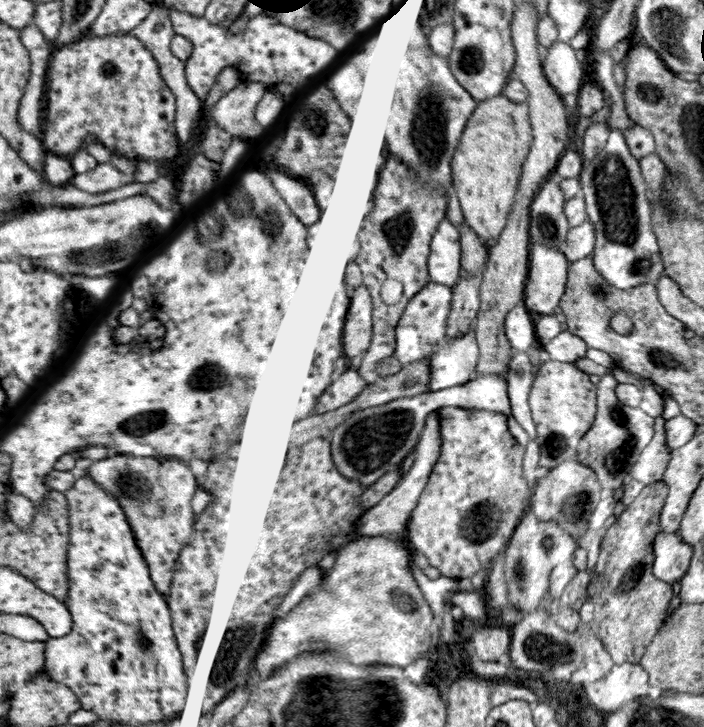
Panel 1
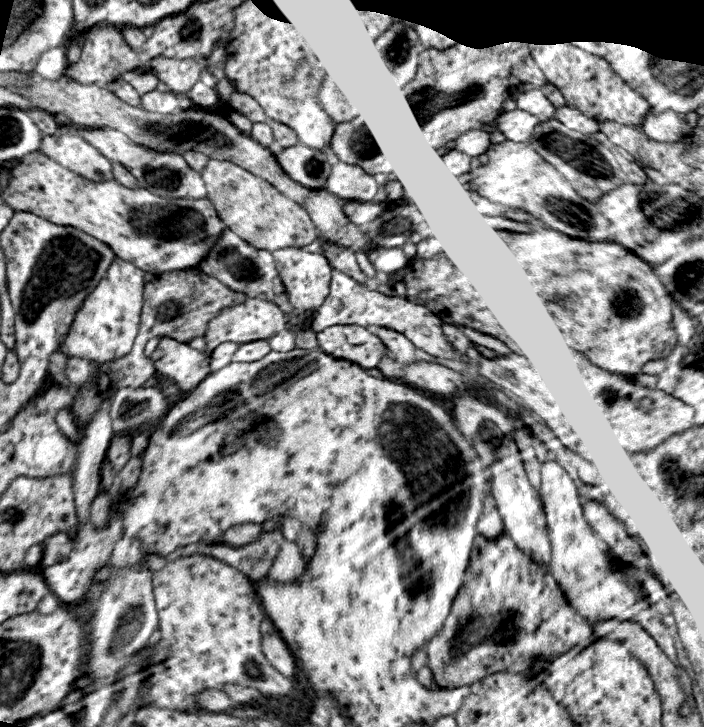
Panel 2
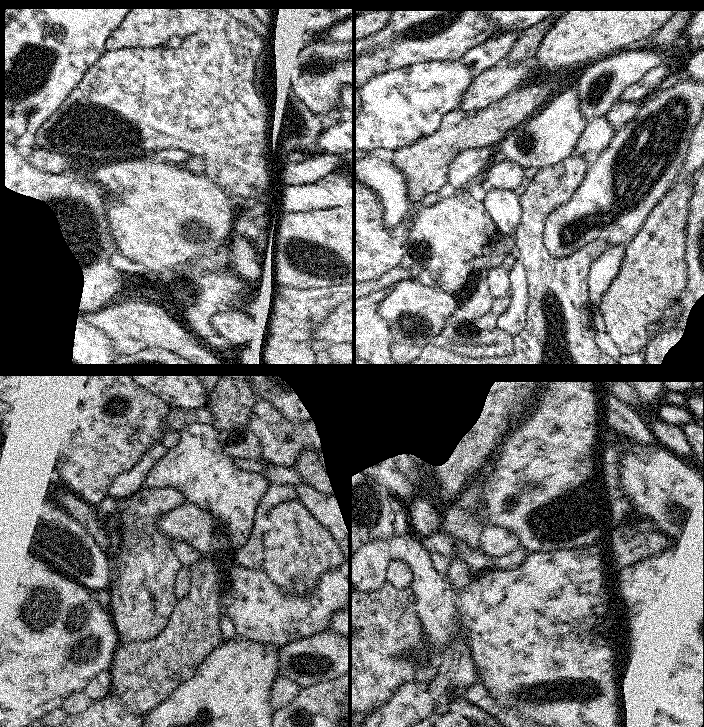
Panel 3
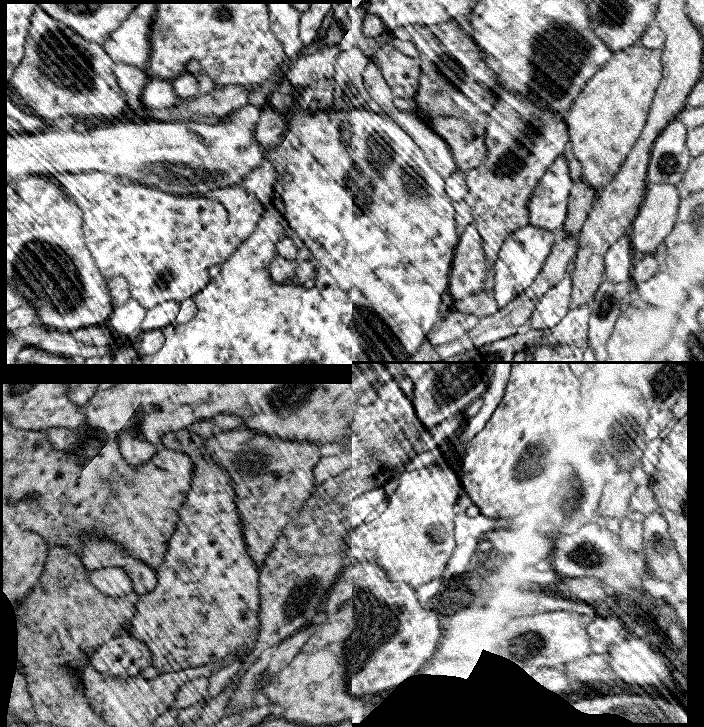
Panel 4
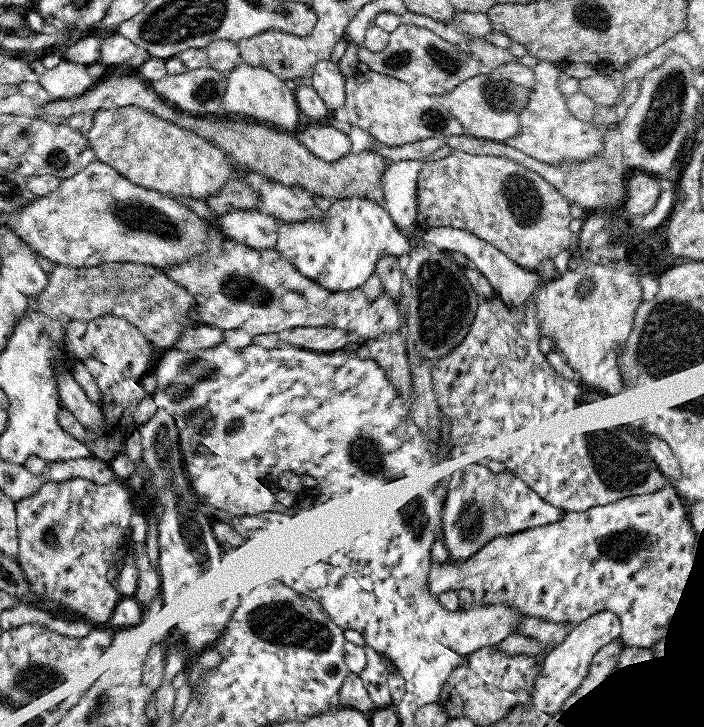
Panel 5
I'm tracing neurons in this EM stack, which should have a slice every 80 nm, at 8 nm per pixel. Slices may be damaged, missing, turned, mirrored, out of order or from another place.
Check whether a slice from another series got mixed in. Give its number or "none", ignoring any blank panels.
none

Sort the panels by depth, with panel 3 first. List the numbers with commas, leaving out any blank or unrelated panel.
3, 5, 1, 4, 2

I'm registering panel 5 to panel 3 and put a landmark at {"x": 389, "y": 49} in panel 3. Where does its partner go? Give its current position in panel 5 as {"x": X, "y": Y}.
{"x": 307, "y": 309}

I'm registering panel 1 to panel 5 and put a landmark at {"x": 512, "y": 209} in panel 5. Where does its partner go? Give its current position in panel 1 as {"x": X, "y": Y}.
{"x": 465, "y": 511}

